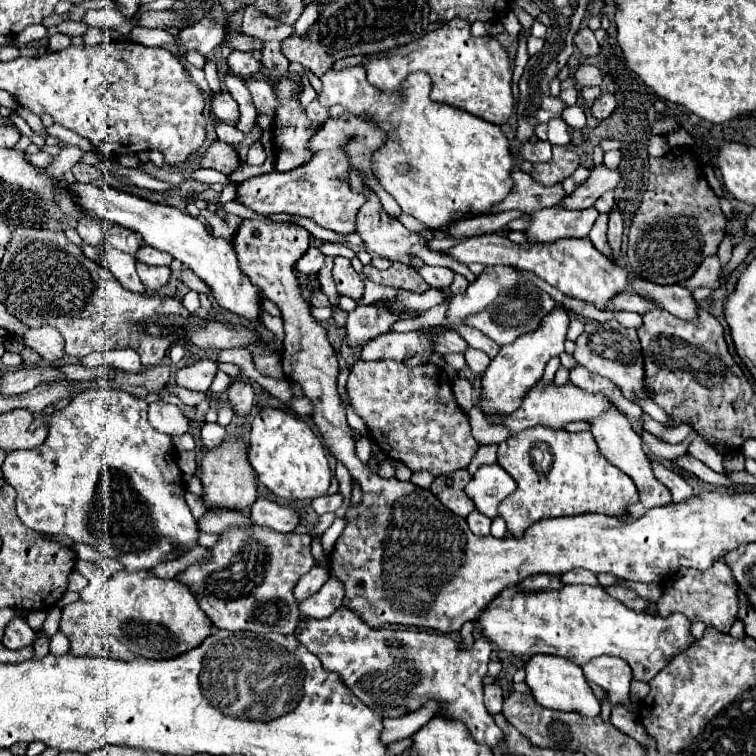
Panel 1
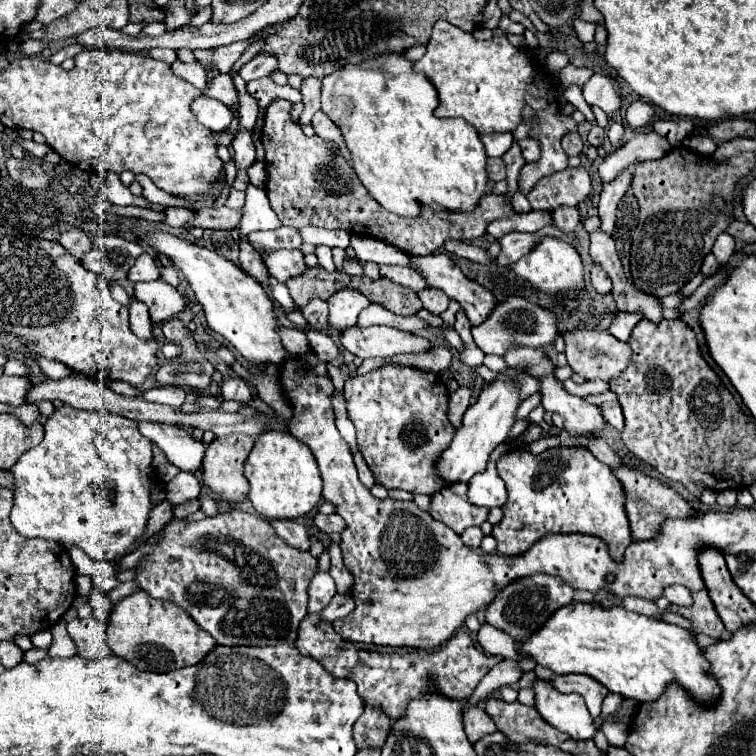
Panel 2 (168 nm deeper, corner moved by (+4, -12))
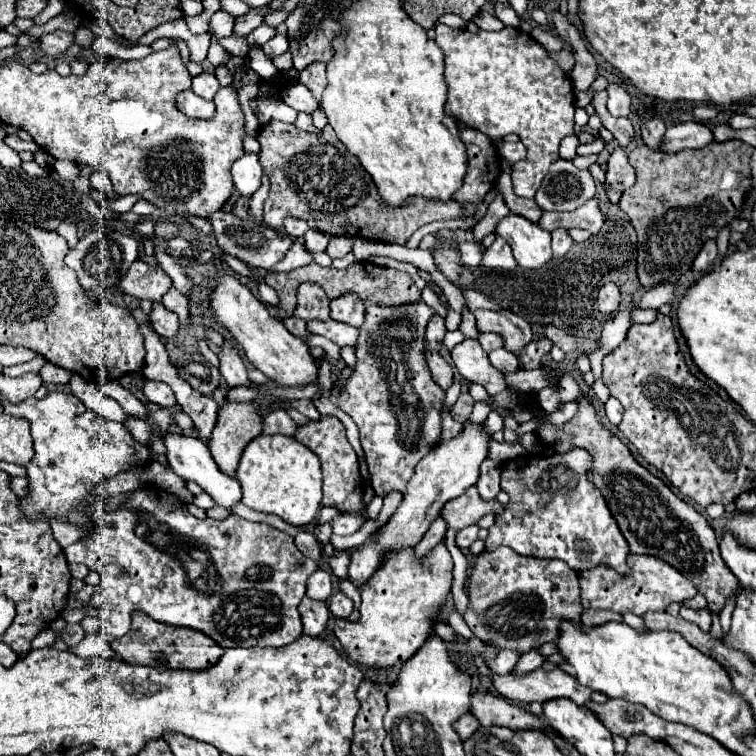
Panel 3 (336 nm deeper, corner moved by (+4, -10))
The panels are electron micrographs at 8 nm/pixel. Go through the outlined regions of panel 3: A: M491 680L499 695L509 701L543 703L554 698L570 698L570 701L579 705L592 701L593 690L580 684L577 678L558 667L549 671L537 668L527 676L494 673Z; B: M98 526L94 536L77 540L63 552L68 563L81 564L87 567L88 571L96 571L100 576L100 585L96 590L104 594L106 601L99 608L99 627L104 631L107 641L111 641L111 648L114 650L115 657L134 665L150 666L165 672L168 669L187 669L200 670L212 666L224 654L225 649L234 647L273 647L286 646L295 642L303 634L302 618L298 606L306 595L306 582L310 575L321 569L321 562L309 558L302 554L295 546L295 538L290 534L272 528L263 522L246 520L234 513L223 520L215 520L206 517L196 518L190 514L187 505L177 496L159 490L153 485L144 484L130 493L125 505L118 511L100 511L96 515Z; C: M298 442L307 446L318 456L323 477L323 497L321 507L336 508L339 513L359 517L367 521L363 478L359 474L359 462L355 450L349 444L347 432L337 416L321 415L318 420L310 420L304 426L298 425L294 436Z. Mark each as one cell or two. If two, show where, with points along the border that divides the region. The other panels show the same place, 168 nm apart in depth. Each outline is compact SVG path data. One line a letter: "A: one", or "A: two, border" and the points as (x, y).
A: one
B: two, border (111, 641), (127, 631), (130, 615), (139, 609), (164, 623), (198, 629), (224, 649)
C: one

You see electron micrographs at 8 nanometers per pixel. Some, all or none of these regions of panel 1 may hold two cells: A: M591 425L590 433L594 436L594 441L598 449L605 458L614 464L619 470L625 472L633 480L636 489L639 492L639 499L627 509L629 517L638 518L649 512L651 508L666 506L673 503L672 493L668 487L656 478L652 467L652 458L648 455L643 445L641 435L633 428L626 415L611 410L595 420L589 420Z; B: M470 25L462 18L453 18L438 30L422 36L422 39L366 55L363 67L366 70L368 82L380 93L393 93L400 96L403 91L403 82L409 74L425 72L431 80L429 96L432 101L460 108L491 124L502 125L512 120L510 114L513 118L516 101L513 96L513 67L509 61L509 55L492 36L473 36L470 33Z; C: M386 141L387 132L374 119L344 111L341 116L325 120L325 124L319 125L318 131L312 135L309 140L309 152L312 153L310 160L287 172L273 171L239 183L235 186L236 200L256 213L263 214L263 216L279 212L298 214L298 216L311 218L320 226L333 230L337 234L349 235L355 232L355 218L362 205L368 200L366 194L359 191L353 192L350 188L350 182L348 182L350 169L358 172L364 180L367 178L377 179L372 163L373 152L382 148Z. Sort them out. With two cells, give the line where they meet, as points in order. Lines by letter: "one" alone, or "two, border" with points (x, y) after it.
A: one
B: one
C: one

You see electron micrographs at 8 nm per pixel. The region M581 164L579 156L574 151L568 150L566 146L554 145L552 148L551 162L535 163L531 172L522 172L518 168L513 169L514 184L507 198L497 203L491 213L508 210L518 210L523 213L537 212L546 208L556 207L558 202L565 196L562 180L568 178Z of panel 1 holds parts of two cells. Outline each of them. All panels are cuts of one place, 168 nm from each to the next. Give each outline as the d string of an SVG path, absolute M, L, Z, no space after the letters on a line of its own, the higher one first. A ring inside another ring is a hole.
M554 145L552 148L551 162L535 163L529 172L538 183L552 185L562 183L581 164L579 156L566 146Z
M513 169L514 184L507 198L497 203L491 213L518 210L523 213L537 212L556 207L565 196L561 183L545 185L538 183L528 172Z

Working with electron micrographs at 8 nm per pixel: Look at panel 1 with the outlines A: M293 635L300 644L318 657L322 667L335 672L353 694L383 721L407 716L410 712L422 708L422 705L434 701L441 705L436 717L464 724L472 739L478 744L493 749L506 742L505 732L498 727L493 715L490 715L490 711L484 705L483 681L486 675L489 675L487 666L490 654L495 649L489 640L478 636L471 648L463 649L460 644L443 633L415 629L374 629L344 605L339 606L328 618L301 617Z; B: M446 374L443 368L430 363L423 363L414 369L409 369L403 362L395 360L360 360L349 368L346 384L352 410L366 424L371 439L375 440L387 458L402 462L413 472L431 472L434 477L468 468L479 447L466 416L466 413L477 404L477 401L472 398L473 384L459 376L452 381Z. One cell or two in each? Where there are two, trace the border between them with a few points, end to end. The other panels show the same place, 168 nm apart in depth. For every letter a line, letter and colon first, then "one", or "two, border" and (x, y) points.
A: one
B: two, border (451, 380), (450, 387), (453, 398), (465, 413)

